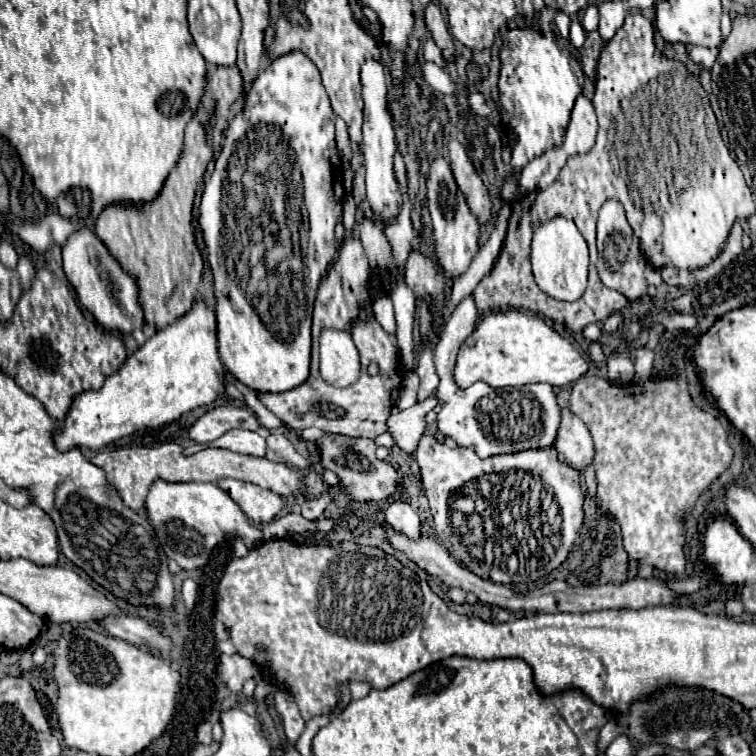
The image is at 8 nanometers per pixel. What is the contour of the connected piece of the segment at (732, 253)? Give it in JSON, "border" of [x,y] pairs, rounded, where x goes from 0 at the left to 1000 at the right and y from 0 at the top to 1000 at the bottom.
{"border":[[[972,294],[970,302],[967,302],[967,307],[964,307],[964,317],[962,317],[956,333],[954,333],[938,352],[925,354],[925,357],[933,357],[930,370],[943,368],[946,362],[951,362],[951,360],[954,360],[954,357],[956,357],[956,354],[959,354],[959,352],[962,352],[962,349],[980,333],[980,310],[983,310],[983,302],[980,302],[978,294]]]}

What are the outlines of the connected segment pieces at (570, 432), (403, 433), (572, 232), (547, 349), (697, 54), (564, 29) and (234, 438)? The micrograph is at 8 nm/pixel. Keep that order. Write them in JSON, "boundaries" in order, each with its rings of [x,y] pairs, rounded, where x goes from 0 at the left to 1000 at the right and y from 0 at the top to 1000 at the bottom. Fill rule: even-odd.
{"boundaries":[[[[742,540],[742,563],[734,579],[734,593],[739,598],[739,608],[763,622],[771,622],[784,611],[784,579],[776,563],[753,540]]],[[[567,524],[562,532],[549,534],[546,540],[530,542],[525,548],[517,548],[512,556],[512,571],[520,577],[522,587],[536,598],[546,601],[554,579],[562,571],[562,548],[578,537],[578,526]]],[[[737,286],[716,296],[705,310],[702,344],[705,344],[708,373],[721,389],[737,397],[750,397],[750,399],[758,399],[771,392],[774,378],[776,378],[779,333],[776,333],[776,320],[771,317],[758,291]]],[[[687,410],[649,413],[639,418],[639,439],[631,437],[607,460],[599,500],[607,513],[642,505],[649,513],[694,511],[702,505],[724,505],[729,511],[750,511],[776,492],[779,481],[769,468],[742,447],[713,418]]],[[[919,61],[919,63],[914,63],[911,66],[911,77],[922,85],[922,87],[927,87],[927,90],[940,90],[943,87],[943,82],[946,82],[946,77],[948,77],[948,71],[951,71],[951,63],[927,63],[927,61]]],[[[739,13],[734,16],[734,32],[737,32],[737,37],[747,53],[753,50],[753,29],[755,29],[755,24],[747,16],[739,16]]],[[[306,569],[276,590],[300,593],[306,598],[329,601],[329,603],[351,603],[351,579],[345,579],[340,571],[332,569]]]]}

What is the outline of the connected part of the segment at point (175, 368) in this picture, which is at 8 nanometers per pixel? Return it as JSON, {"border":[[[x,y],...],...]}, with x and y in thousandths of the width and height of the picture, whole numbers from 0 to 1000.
{"border":[[[261,399],[245,418],[239,418],[226,431],[210,437],[205,444],[194,447],[194,452],[168,471],[157,492],[142,497],[136,513],[131,516],[115,516],[99,524],[86,556],[81,558],[81,566],[70,571],[73,593],[78,598],[91,598],[94,593],[118,593],[123,598],[144,590],[147,585],[160,582],[168,574],[176,574],[181,569],[192,566],[209,566],[213,561],[224,561],[234,556],[239,548],[279,534],[290,519],[300,516],[300,521],[311,524],[321,532],[321,521],[311,516],[308,511],[298,511],[295,500],[295,481],[287,468],[287,444],[284,444],[284,413],[282,407],[271,405],[269,399]]]}

